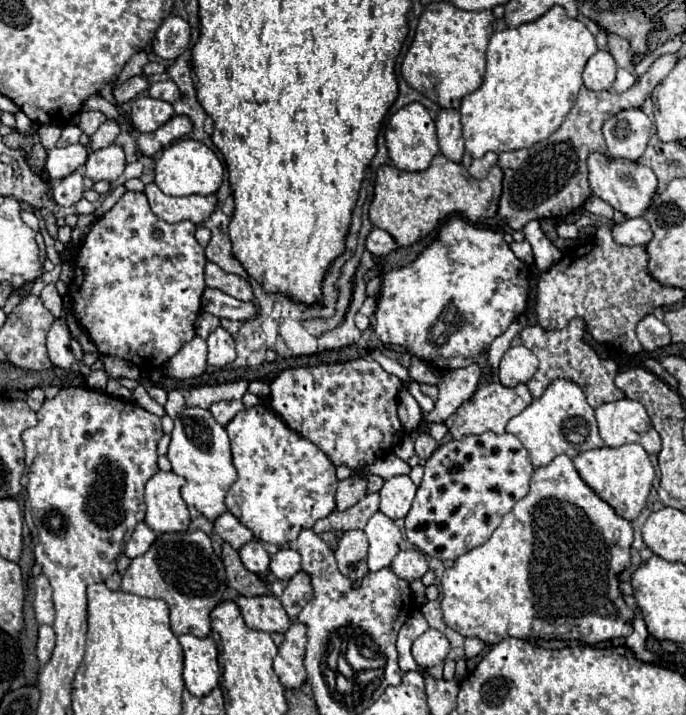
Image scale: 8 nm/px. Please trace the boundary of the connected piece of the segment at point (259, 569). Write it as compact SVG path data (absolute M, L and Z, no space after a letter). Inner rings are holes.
M253 540L253 542L245 544L239 550L239 554L241 554L241 560L243 560L243 564L249 572L253 572L257 576L263 576L263 578L269 576L269 560L271 558L269 558L267 550L261 546L259 540Z

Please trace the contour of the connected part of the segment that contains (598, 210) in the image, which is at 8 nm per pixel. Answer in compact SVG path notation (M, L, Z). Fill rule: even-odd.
M591 196L585 206L583 206L587 212L591 214L597 214L597 216L605 216L605 218L613 218L613 208L605 202L605 200L599 200L599 196Z

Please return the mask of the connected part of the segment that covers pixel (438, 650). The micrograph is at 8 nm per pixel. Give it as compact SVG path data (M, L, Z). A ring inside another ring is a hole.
M429 628L413 642L413 658L425 670L441 664L447 652L449 652L449 642L439 630Z

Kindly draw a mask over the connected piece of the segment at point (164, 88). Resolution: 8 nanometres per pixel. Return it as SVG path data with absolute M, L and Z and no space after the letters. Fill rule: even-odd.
M173 80L155 82L155 84L151 84L151 88L149 88L149 96L173 104L173 102L179 98L179 88L177 88L177 84L175 84Z

